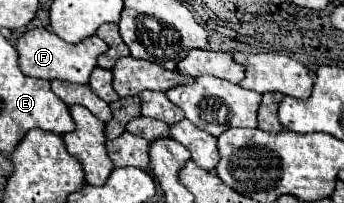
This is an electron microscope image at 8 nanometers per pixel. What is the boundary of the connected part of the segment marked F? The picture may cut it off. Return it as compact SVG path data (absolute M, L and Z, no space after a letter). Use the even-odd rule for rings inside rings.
M30 28L16 42L18 66L26 76L44 78L44 80L60 78L60 80L76 82L76 84L88 84L90 72L92 68L96 68L96 56L100 56L106 48L108 46L98 36L84 38L78 44L68 44L60 40L54 32L48 32L46 28Z

